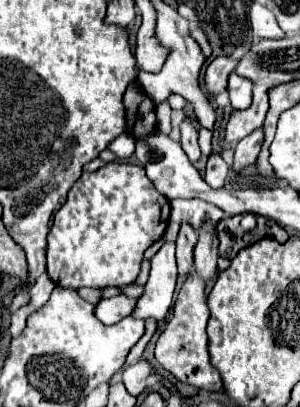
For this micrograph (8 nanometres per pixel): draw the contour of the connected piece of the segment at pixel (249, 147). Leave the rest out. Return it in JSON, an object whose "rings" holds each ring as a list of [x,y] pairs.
{"rings":[[[255,129],[251,135],[247,135],[243,141],[237,143],[237,149],[235,149],[235,159],[233,159],[233,169],[235,171],[241,171],[243,167],[251,165],[257,161],[259,157],[259,151],[261,151],[261,141],[263,141],[263,133],[261,129]]]}

